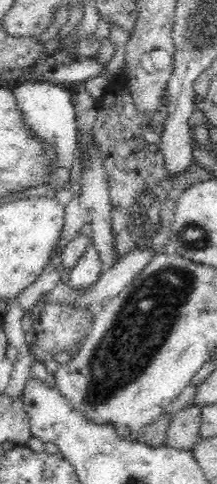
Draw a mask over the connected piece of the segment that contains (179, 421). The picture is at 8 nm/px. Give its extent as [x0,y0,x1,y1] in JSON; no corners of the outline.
[166,404,201,451]

